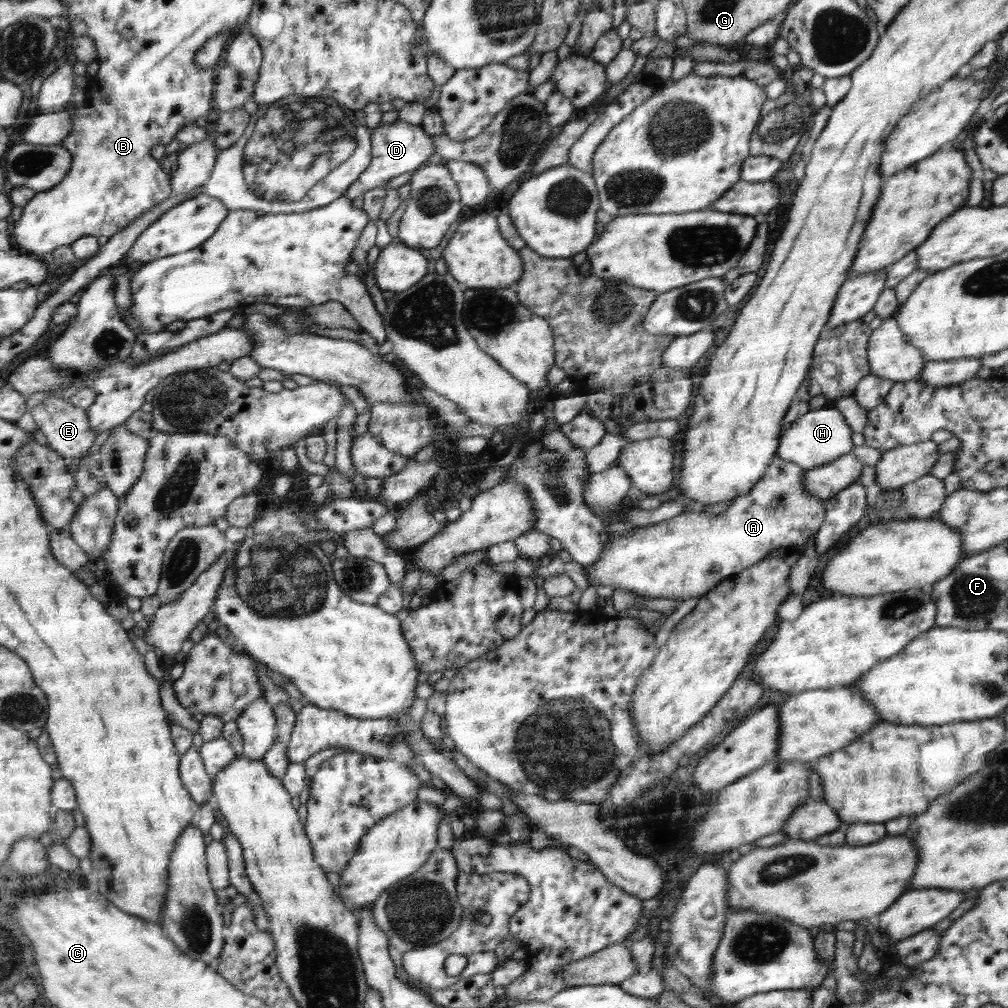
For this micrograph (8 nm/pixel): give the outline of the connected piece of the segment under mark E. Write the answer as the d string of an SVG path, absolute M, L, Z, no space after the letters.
M49 397L39 406L32 408L31 414L34 422L38 425L37 429L42 430L44 436L46 436L47 446L63 455L67 460L73 459L76 461L84 458L84 454L92 446L98 435L90 427L88 410L73 405L67 399Z

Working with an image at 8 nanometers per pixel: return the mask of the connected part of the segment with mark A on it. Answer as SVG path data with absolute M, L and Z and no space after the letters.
M776 455L763 478L760 478L756 486L748 491L748 495L736 498L721 515L710 515L704 511L687 511L658 524L635 528L627 536L614 535L610 544L604 548L604 554L599 557L599 561L587 566L586 576L589 585L596 587L603 584L614 589L631 590L642 596L684 601L695 596L701 597L726 577L755 565L776 549L803 547L816 536L818 529L826 520L826 501L822 501L822 498L810 497L808 491L804 489L806 473L802 466L794 462L786 462Z

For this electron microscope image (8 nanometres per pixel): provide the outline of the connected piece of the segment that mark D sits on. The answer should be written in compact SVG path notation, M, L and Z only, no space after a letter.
M396 119L392 124L380 124L372 129L372 148L374 148L374 158L371 164L343 194L344 197L354 199L376 187L384 186L395 176L420 167L436 151L436 143L432 141L431 135L427 134L422 125Z

